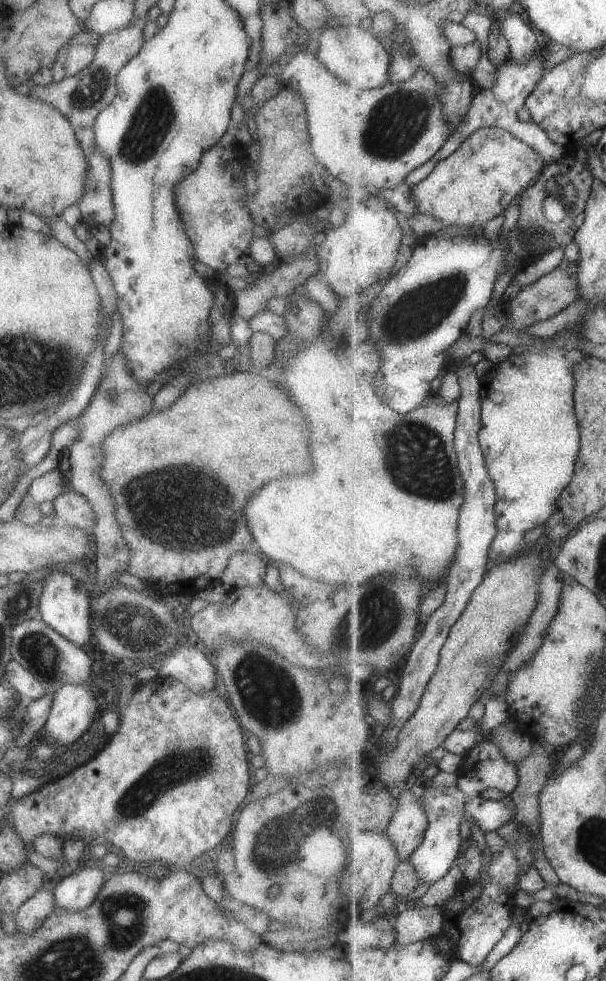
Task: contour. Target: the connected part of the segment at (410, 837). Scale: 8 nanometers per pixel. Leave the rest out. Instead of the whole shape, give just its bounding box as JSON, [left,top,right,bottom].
[386,788,430,862]

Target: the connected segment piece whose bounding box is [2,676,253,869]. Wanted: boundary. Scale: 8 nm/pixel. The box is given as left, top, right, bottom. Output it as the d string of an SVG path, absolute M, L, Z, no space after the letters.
M156 677L150 682L138 684L132 694L130 704L126 708L120 707L120 729L112 736L108 737L107 742L90 760L68 770L66 774L58 776L44 783L39 790L34 791L30 795L26 795L17 801L10 800L4 806L5 816L2 822L8 821L14 830L22 837L26 843L34 842L34 839L41 834L60 837L67 841L70 839L80 839L84 844L100 844L105 846L116 846L124 852L128 858L128 862L152 862L159 860L164 864L172 864L181 869L187 869L189 863L198 858L198 856L206 856L206 852L218 846L232 830L232 816L238 808L242 808L248 801L248 791L251 790L250 778L252 778L252 766L248 765L246 760L246 742L244 742L244 734L242 728L234 715L228 700L224 700L224 696L220 696L218 690L209 691L208 693L198 694L187 689L182 682L173 678Z

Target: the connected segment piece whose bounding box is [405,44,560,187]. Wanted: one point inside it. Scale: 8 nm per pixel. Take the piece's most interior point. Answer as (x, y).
(498, 106)

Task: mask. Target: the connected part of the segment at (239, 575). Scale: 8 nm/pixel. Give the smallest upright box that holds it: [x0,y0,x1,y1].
[221,553,268,589]

